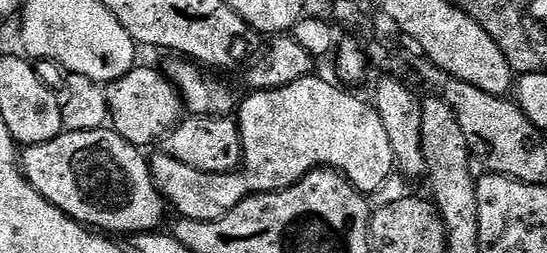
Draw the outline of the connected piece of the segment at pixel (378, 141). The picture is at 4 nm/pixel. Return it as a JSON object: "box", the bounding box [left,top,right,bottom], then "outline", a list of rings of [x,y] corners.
{"box":[151,74,394,222],"outline":[[[320,74],[302,78],[298,82],[290,82],[290,86],[281,88],[265,88],[253,91],[244,101],[239,101],[238,123],[244,154],[242,167],[235,172],[201,172],[196,180],[184,180],[186,169],[182,162],[163,154],[151,157],[152,177],[156,188],[169,205],[180,211],[179,215],[186,220],[201,220],[210,222],[226,215],[238,202],[257,192],[280,192],[289,188],[306,174],[316,168],[335,168],[359,192],[373,194],[388,179],[394,176],[394,161],[390,150],[390,137],[386,135],[386,126],[382,126],[382,118],[378,118],[375,107],[364,100],[351,96],[351,91],[345,90],[339,83],[331,84],[323,80]]]}

